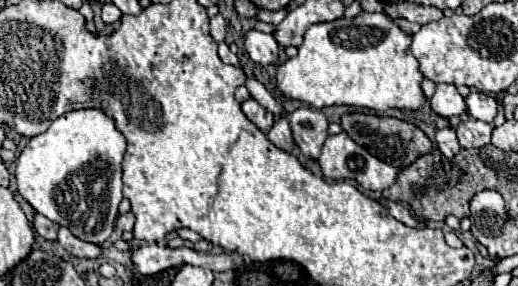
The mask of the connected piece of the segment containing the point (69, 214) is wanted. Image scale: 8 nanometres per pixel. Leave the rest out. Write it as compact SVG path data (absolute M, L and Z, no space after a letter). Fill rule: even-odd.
M81 109L61 115L51 127L33 137L21 151L17 159L17 189L19 195L41 215L51 219L57 225L67 227L75 237L83 241L93 241L101 245L113 231L113 223L117 217L117 205L123 199L123 181L121 181L121 159L125 155L125 137L117 133L113 119L109 119L99 109Z

